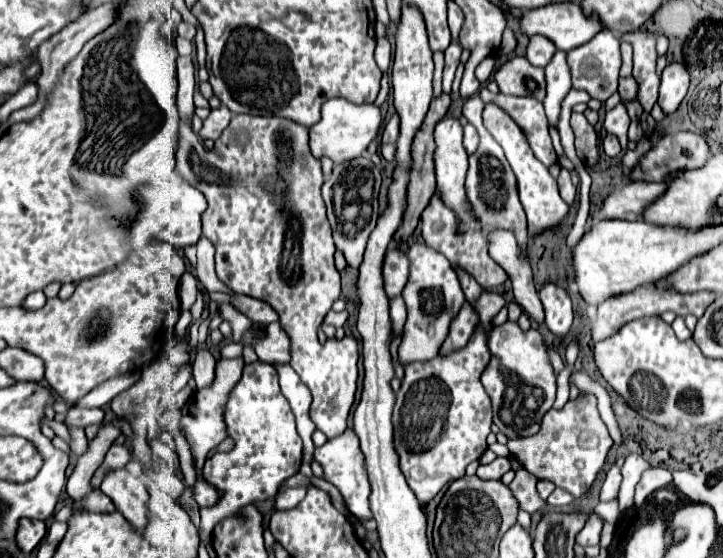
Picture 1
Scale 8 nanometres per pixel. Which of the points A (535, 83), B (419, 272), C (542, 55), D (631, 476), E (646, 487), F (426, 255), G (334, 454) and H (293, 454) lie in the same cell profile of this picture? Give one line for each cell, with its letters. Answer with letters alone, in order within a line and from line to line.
A
B F
C
D
E
G
H

